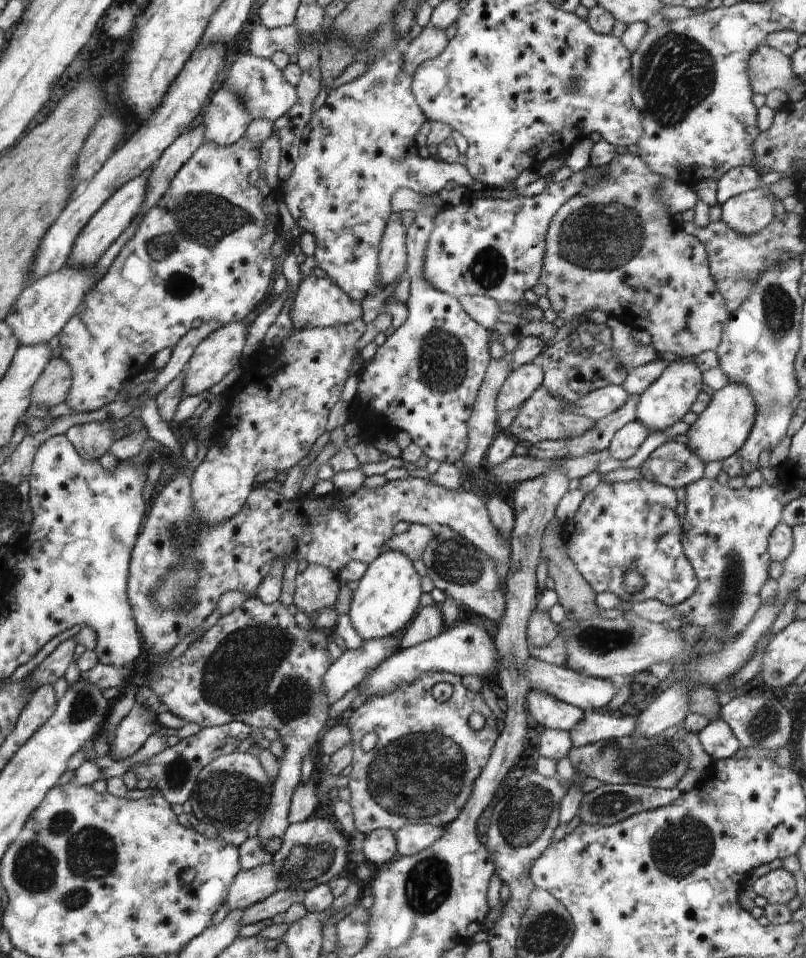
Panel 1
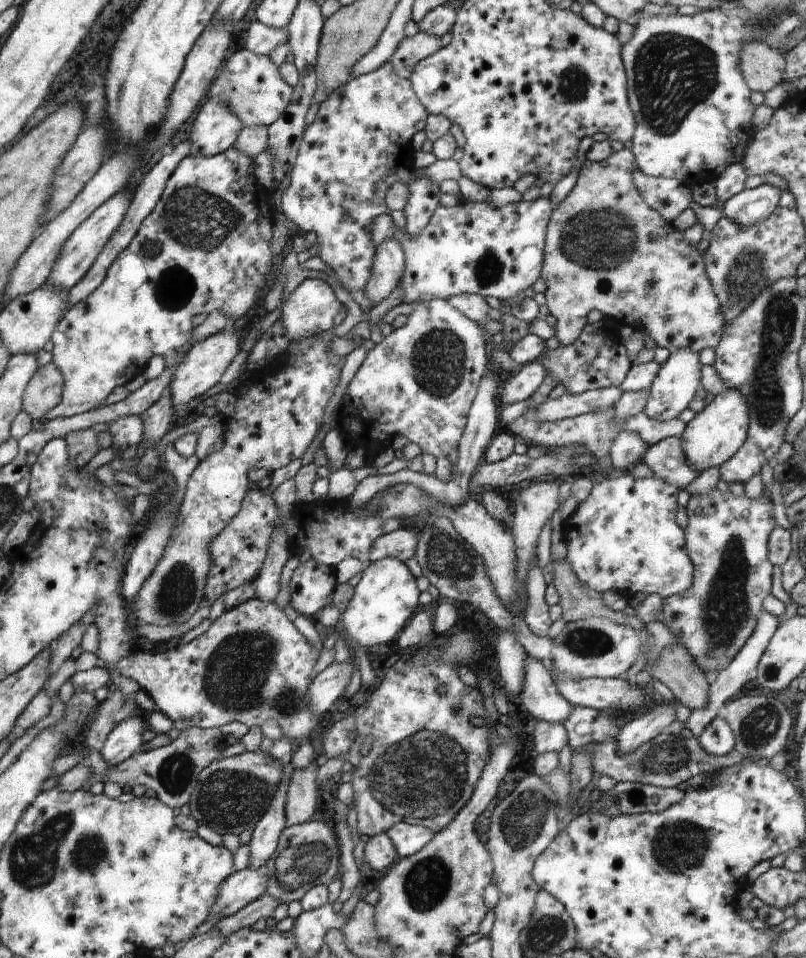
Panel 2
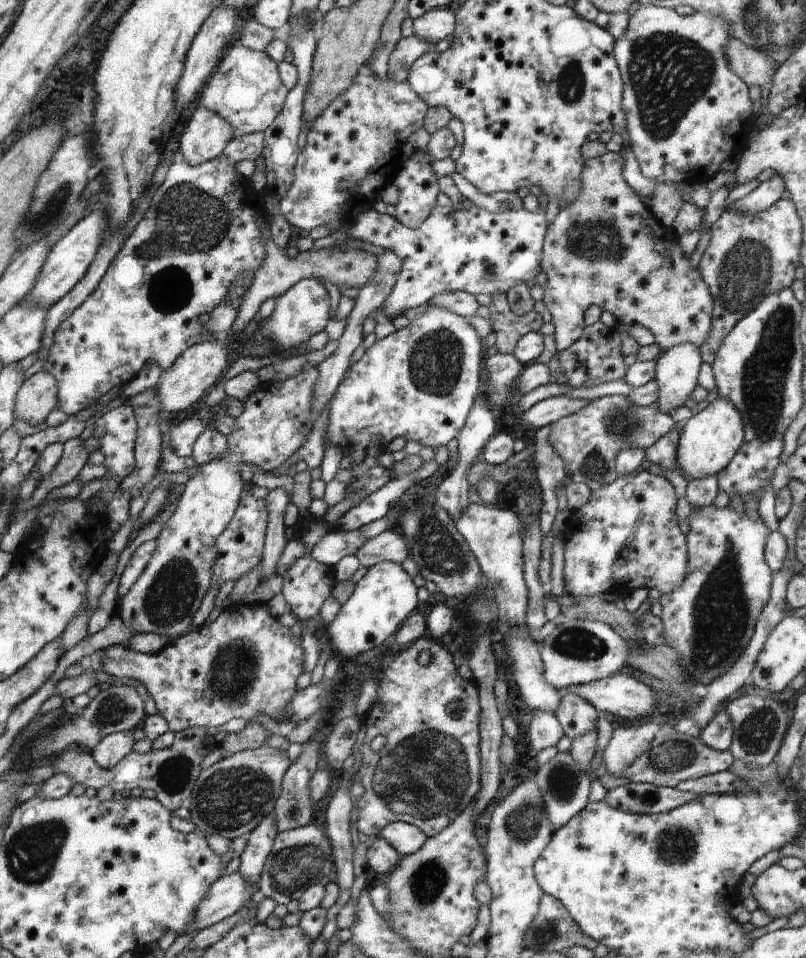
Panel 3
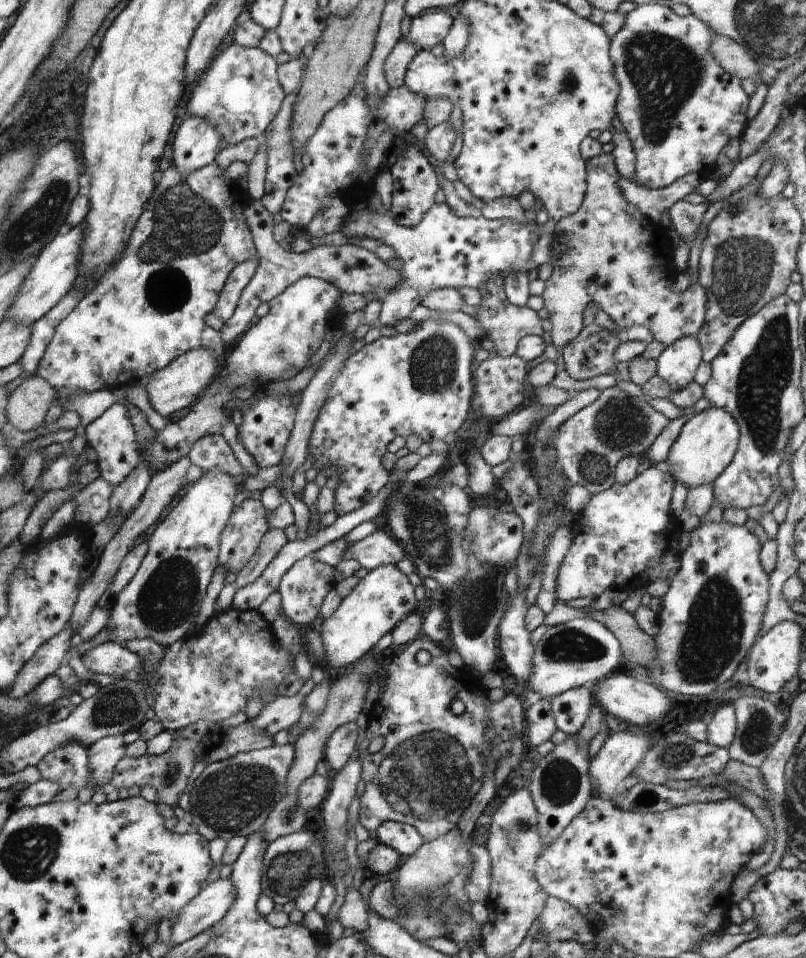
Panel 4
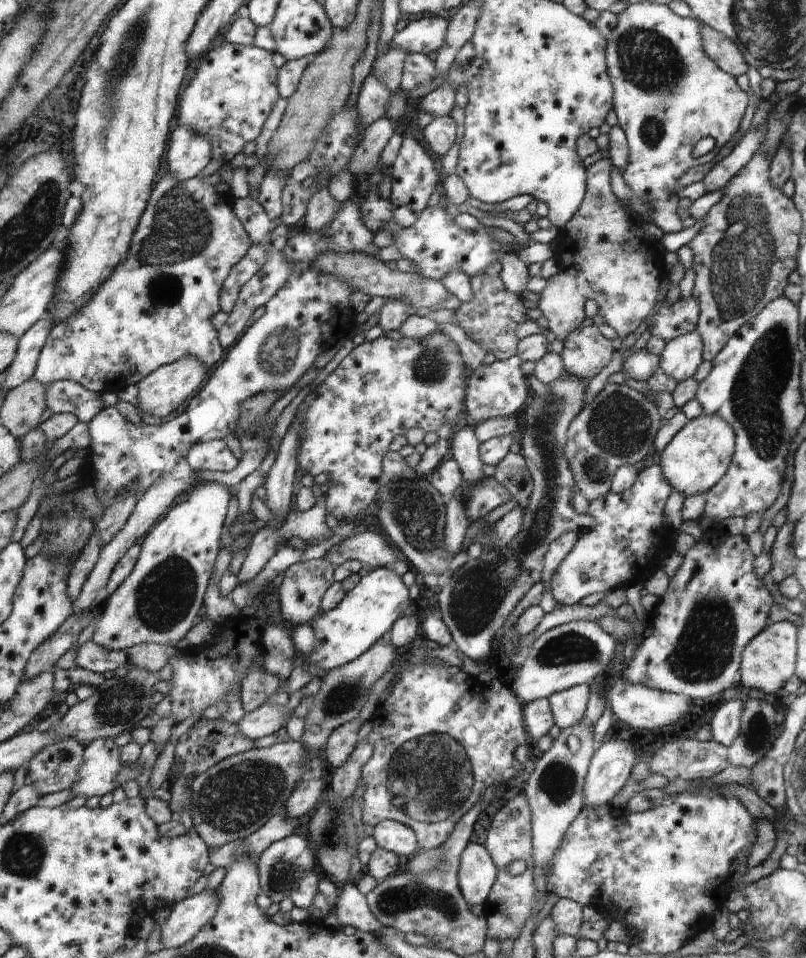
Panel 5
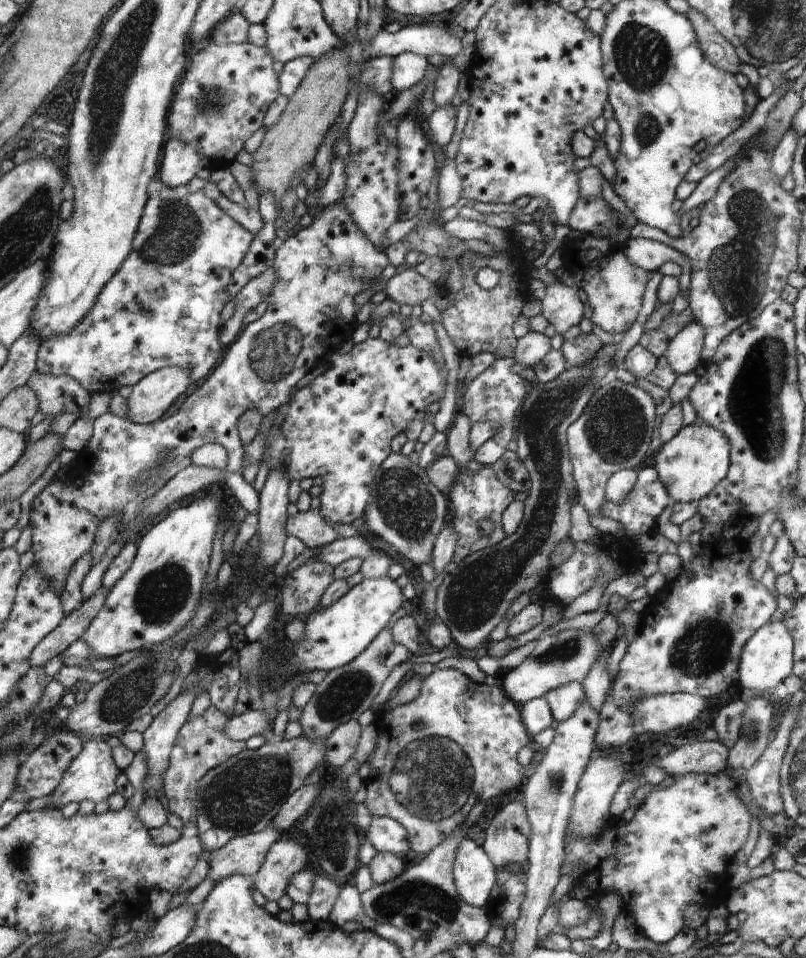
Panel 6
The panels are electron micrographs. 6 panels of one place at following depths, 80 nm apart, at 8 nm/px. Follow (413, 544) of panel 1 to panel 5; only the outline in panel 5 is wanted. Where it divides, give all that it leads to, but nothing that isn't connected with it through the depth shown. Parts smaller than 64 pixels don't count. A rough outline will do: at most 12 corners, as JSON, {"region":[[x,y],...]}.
{"region":[[376,532],[346,538],[328,550],[334,566],[348,560],[393,566],[398,551]]}

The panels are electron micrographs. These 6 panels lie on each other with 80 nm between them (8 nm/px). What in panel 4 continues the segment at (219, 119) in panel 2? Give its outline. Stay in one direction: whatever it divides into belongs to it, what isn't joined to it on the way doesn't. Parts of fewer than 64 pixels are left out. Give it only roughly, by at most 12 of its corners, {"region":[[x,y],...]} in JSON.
{"region":[[203,118],[176,130],[171,163],[189,175],[215,162],[221,138]]}

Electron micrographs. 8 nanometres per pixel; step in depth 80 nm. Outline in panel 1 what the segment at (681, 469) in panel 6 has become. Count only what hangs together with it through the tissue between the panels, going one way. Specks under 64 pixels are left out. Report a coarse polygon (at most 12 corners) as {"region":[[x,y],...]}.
{"region":[[729,382],[689,426],[686,446],[706,465],[750,436],[756,403]]}

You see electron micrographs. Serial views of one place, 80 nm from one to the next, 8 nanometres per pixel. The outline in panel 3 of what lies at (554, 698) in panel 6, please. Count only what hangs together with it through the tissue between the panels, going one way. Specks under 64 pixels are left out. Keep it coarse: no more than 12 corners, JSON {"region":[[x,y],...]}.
{"region":[[562,692],[554,716],[570,740],[596,729],[599,712]]}

